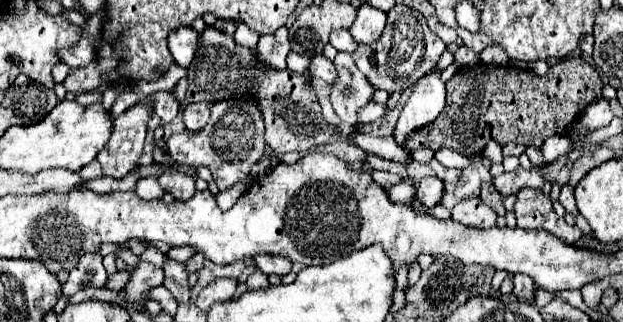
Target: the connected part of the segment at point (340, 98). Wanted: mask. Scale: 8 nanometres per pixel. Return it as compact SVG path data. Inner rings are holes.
M337 53L333 59L337 67L337 83L331 87L331 105L341 121L347 125L357 125L357 111L365 107L373 97L373 85L357 71L349 53Z

